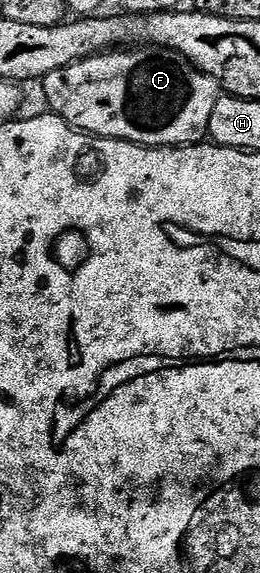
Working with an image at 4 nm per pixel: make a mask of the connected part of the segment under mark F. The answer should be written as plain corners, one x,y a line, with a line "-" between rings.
121,48
111,52
96,54
81,62
70,64
66,68
58,68
42,79
44,98
48,101
47,109
61,118
73,130
82,134
94,134
98,138
116,138
120,142
134,142
138,146
194,146
208,138
210,115
214,112
214,104
222,97
222,91
213,78
206,76
197,66
191,66
181,54
163,48

